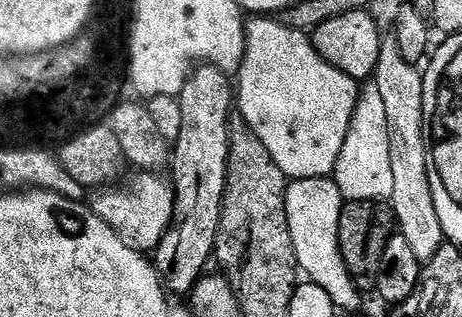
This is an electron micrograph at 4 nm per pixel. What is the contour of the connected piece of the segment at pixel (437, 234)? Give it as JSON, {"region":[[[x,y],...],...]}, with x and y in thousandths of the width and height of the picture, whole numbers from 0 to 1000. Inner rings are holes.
{"region":[[[857,117],[827,129],[812,265],[838,328],[838,372],[846,416],[846,543],[855,543],[855,606],[846,659],[857,678],[866,748],[890,770],[890,795],[909,826],[924,830],[955,792],[965,760],[950,707],[950,669],[942,669],[942,631],[929,577],[929,476],[924,457],[924,338],[920,331],[920,252],[900,205],[881,196]]]}

